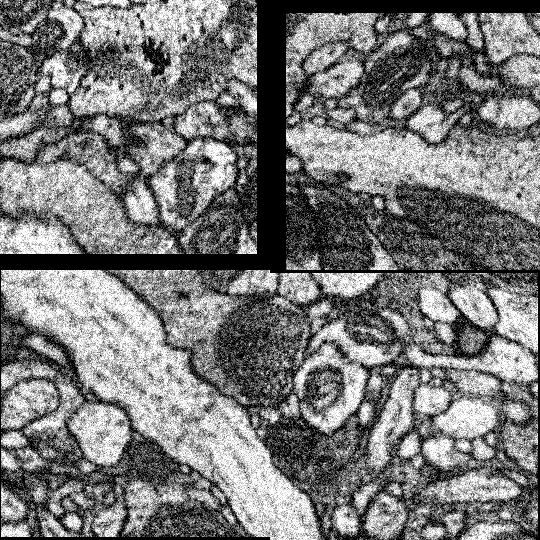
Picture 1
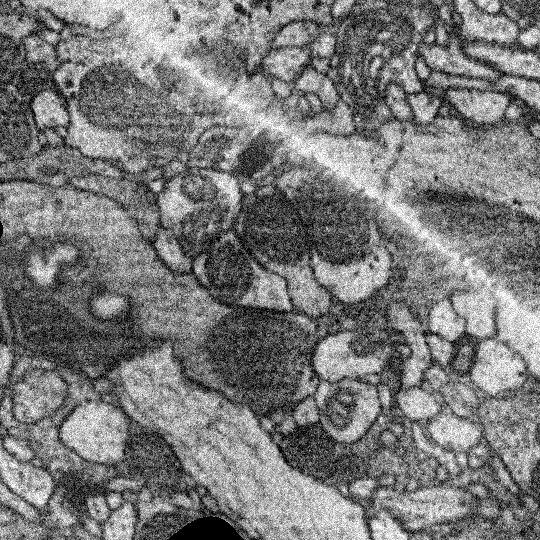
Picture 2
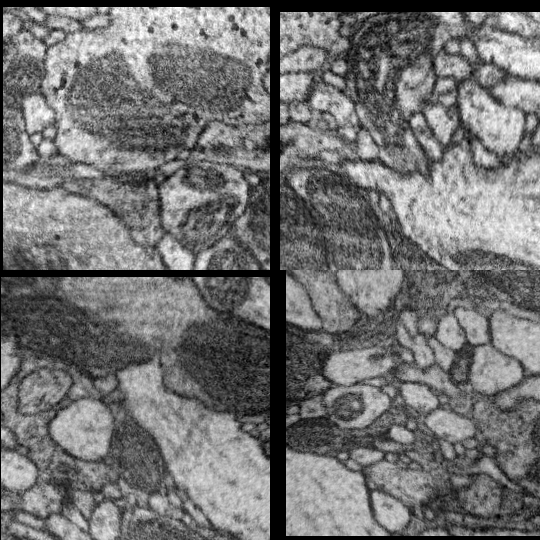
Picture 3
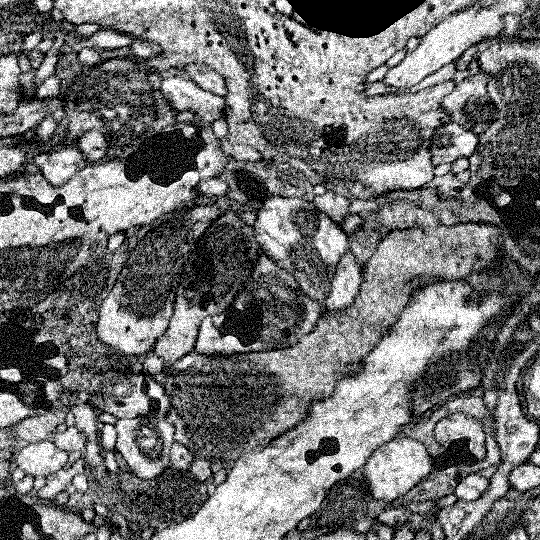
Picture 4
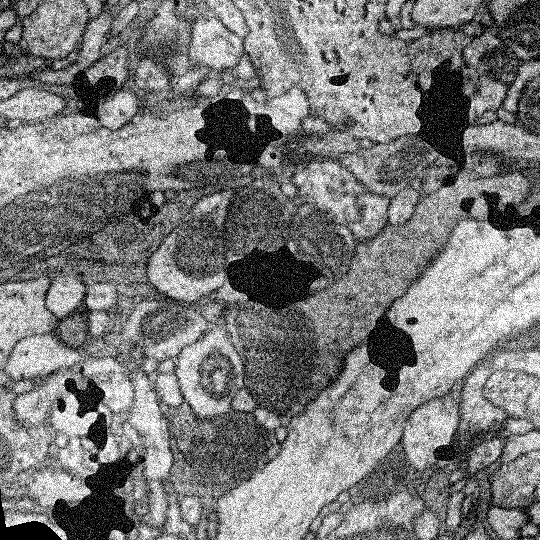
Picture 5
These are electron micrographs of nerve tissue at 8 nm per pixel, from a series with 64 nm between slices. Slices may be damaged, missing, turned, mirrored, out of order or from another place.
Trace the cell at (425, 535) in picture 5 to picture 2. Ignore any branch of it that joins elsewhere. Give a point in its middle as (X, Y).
(118, 531)

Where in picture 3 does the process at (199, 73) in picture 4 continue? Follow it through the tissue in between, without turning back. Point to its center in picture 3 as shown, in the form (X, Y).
(308, 59)

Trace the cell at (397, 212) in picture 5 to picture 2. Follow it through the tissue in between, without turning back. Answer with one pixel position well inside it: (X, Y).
(170, 252)

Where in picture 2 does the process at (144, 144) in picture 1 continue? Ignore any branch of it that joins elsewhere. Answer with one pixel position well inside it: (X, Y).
(175, 168)

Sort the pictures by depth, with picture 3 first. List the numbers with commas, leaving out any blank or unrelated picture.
3, 2, 4, 1, 5

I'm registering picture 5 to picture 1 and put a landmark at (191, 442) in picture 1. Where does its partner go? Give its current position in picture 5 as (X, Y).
(349, 460)

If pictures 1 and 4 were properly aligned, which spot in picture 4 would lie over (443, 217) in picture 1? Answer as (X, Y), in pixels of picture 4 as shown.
(43, 265)

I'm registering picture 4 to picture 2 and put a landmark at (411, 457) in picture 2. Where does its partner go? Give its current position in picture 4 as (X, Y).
(87, 484)

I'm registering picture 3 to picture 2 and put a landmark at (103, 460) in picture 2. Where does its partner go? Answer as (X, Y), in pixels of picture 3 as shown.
(91, 454)

